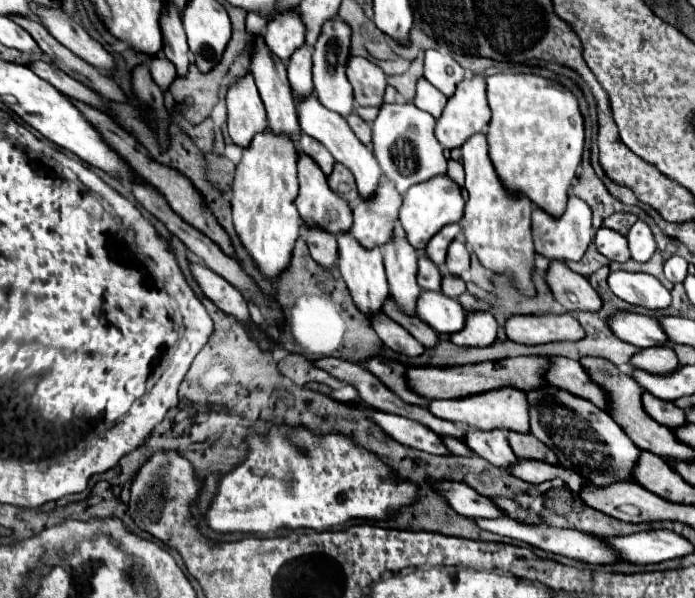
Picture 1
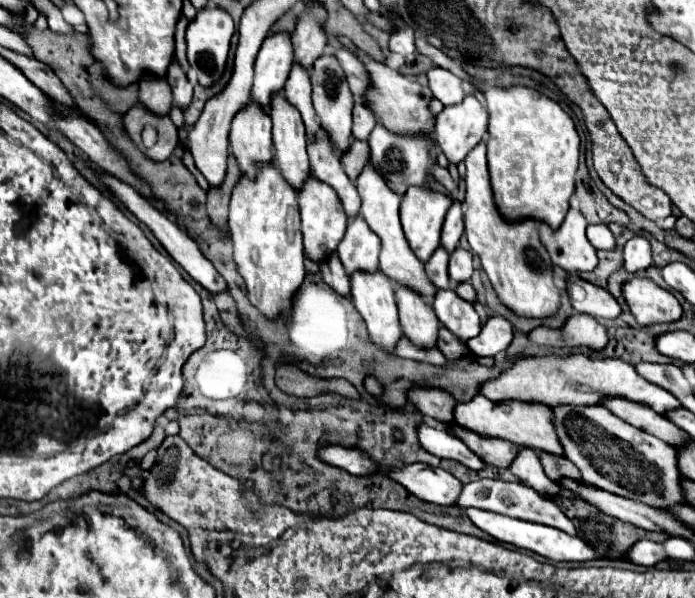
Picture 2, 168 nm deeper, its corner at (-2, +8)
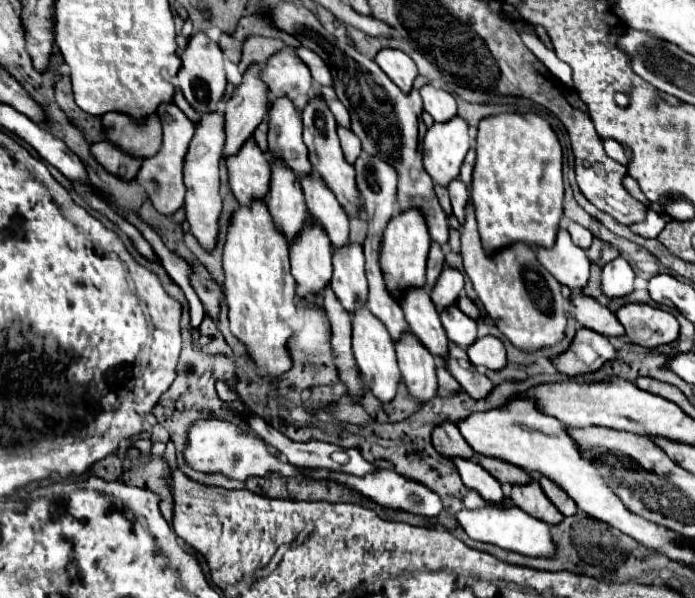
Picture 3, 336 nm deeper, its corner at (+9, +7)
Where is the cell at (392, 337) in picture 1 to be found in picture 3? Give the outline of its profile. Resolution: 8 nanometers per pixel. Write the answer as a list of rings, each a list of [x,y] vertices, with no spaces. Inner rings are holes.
[[[437,368],[437,378],[439,378],[439,396],[441,398],[451,398],[455,392],[461,392],[461,386],[457,384],[457,380],[445,370],[445,368]]]

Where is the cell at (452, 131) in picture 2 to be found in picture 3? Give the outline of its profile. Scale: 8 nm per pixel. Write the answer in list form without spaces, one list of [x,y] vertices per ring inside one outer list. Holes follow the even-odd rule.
[[[455,116],[445,124],[433,124],[423,138],[423,166],[435,184],[449,186],[469,150],[469,126]]]

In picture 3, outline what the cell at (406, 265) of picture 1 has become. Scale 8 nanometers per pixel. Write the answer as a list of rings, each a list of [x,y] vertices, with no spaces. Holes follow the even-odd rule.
[[[409,334],[397,342],[397,362],[403,376],[403,382],[421,406],[435,398],[437,394],[437,374],[435,374],[435,358],[421,346],[421,342]]]

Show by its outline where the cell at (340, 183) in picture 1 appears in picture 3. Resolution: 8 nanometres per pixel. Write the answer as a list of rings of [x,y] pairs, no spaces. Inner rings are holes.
[[[337,128],[337,134],[339,134],[339,140],[341,140],[341,148],[343,148],[343,154],[345,154],[345,160],[349,164],[353,164],[357,160],[357,156],[361,154],[361,142],[359,138],[349,130],[349,128]]]

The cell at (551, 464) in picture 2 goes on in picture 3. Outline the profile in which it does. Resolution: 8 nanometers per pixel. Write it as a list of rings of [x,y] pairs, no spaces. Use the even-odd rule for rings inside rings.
[[[539,478],[539,484],[541,484],[545,496],[555,504],[555,508],[557,508],[563,516],[573,516],[573,514],[579,512],[577,506],[575,506],[575,502],[573,502],[561,488],[557,488],[553,482],[549,482],[547,478]]]

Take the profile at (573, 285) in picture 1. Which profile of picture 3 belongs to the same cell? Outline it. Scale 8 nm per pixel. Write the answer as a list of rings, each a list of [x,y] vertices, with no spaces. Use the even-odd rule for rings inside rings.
[[[573,294],[569,310],[583,328],[599,332],[607,338],[619,338],[625,334],[621,322],[617,322],[617,316],[607,306],[599,304],[597,300],[585,294]]]

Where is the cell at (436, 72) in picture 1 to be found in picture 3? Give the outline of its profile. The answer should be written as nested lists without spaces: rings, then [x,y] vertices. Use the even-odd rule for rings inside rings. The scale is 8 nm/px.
[[[427,84],[421,88],[421,98],[425,112],[429,112],[435,122],[449,122],[449,118],[457,114],[455,98],[445,90],[437,90]]]

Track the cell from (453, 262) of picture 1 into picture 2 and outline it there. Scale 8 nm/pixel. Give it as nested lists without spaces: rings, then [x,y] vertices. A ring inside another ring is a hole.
[[[458,247],[452,255],[450,255],[450,263],[448,263],[448,273],[452,279],[452,285],[468,281],[472,277],[474,265],[472,265],[472,253]]]

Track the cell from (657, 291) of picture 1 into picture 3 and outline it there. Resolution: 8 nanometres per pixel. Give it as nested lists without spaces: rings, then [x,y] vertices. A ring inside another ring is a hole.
[[[627,304],[617,310],[627,338],[643,348],[657,348],[679,338],[679,322],[673,314],[647,304]]]

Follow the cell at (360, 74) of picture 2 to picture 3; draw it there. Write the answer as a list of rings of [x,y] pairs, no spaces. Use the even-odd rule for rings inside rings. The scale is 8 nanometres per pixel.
[[[299,46],[299,48],[295,48],[295,52],[297,52],[297,58],[301,58],[301,62],[305,62],[309,66],[313,82],[317,82],[321,86],[331,86],[331,72],[329,72],[329,68],[313,50],[307,50],[307,48]]]

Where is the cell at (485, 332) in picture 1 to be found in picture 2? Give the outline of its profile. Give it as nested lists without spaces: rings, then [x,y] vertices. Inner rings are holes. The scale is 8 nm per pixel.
[[[490,317],[484,325],[480,335],[466,341],[466,347],[476,357],[494,357],[508,347],[512,341],[512,325],[504,317]]]

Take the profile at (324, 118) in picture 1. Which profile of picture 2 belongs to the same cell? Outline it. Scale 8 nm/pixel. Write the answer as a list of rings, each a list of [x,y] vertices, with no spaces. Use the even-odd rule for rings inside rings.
[[[368,161],[364,171],[360,173],[358,181],[358,195],[362,199],[362,209],[360,215],[366,219],[366,223],[370,225],[370,229],[382,239],[382,253],[380,253],[380,269],[396,283],[408,285],[412,289],[416,289],[428,303],[432,303],[432,297],[436,293],[436,287],[428,281],[426,273],[424,273],[424,265],[422,261],[412,253],[412,249],[408,249],[408,241],[404,237],[404,231],[400,229],[400,195],[392,193],[392,189],[388,189],[388,183],[384,181],[384,177],[380,177],[380,173],[376,173],[376,169],[372,169],[372,163]]]

